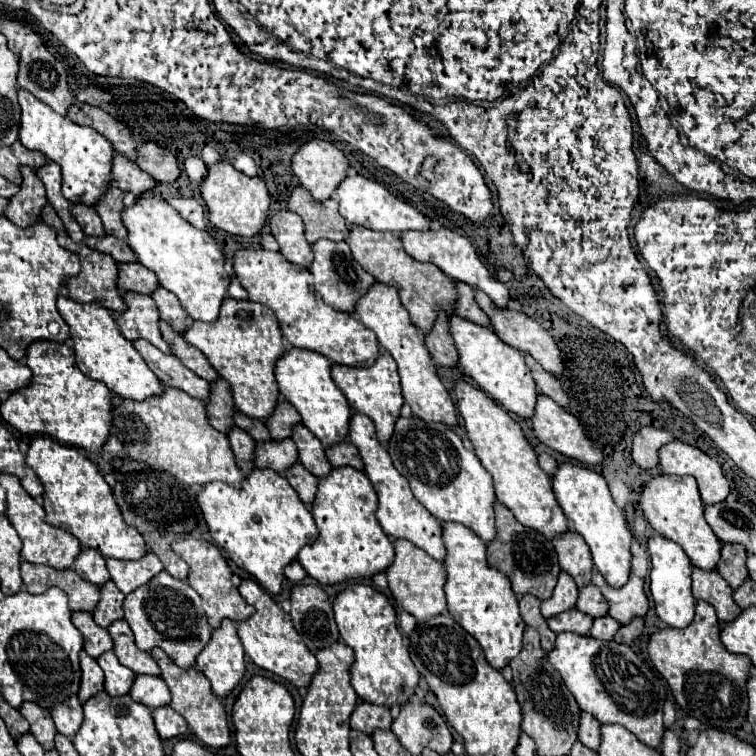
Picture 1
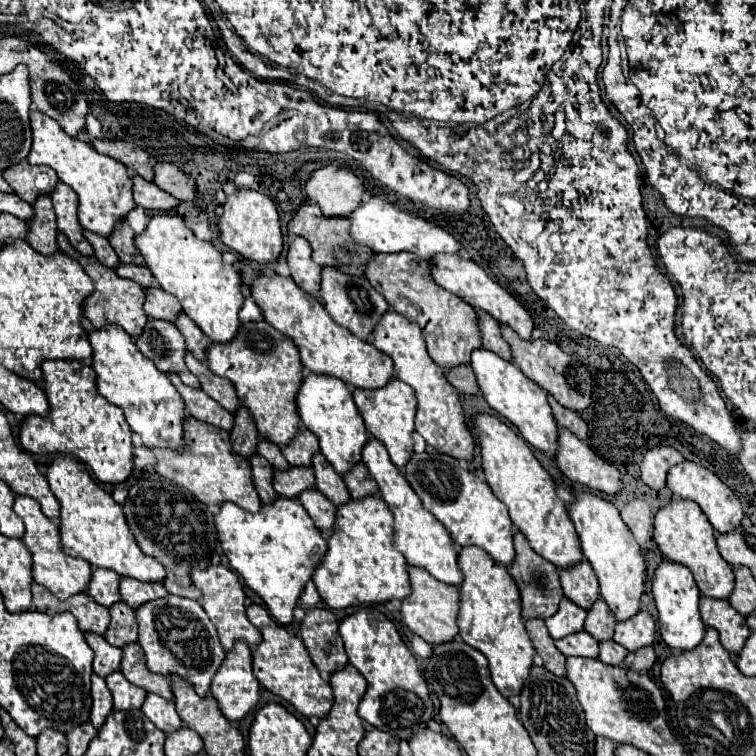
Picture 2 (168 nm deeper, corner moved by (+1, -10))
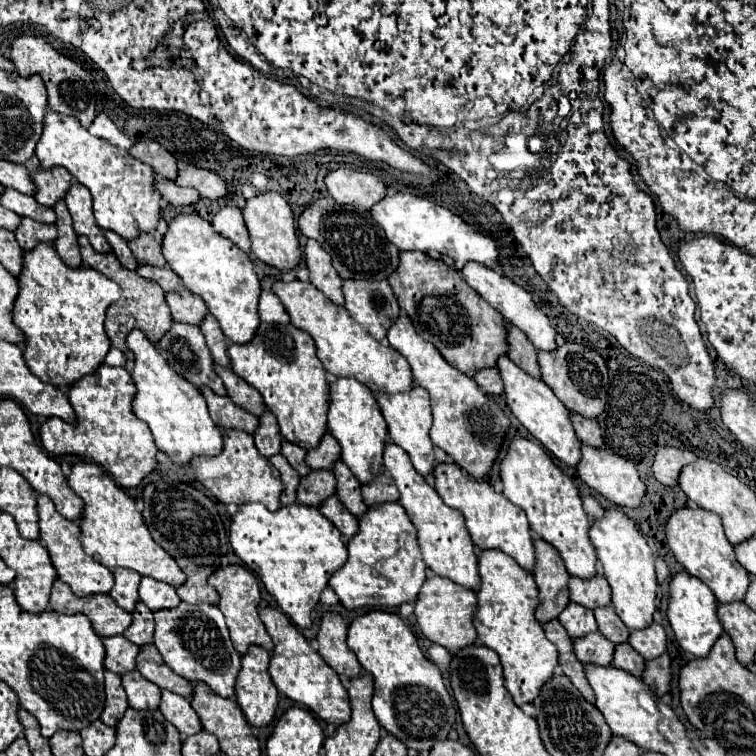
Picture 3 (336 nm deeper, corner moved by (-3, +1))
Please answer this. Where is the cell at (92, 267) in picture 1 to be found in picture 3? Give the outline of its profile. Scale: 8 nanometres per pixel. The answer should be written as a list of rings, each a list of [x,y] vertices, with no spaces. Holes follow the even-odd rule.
[[[78,237],[78,243],[80,243],[80,251],[82,251],[82,261],[86,267],[92,267],[100,273],[104,273],[108,279],[116,281],[120,287],[122,287],[122,297],[108,309],[108,315],[106,315],[106,333],[112,341],[112,347],[120,349],[124,353],[124,357],[128,361],[132,361],[132,353],[128,353],[128,347],[126,347],[126,337],[132,329],[140,329],[146,333],[146,337],[158,345],[158,341],[170,331],[174,319],[170,315],[170,307],[164,299],[164,291],[160,289],[160,285],[156,287],[152,281],[140,277],[136,271],[130,271],[130,269],[124,269],[120,265],[120,261],[116,259],[114,253],[98,253],[92,249],[90,241],[86,237]]]

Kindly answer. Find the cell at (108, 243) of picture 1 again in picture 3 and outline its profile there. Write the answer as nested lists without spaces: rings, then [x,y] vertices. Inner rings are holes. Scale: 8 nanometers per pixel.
[[[144,265],[144,267],[138,267],[136,273],[138,273],[140,277],[144,277],[144,279],[150,279],[150,281],[158,283],[166,293],[168,293],[168,291],[180,291],[180,289],[184,289],[180,277],[178,277],[168,265],[166,265],[164,269],[156,269],[156,267],[152,267],[152,265]]]

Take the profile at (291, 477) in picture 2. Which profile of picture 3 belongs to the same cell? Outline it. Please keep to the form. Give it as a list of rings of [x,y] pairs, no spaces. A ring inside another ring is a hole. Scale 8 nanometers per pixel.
[[[312,471],[308,477],[302,477],[300,489],[298,489],[298,501],[310,507],[320,507],[330,495],[336,493],[336,477],[332,471]]]

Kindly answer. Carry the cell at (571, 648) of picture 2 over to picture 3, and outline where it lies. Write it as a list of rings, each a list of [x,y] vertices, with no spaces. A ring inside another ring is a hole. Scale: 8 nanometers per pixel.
[[[598,631],[588,633],[588,637],[580,637],[574,641],[574,651],[576,657],[584,665],[612,665],[612,655],[614,655],[612,641],[602,637]]]

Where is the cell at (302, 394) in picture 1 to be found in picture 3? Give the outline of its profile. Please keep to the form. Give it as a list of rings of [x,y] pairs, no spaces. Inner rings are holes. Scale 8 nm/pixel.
[[[338,379],[330,385],[330,395],[332,401],[328,409],[328,431],[338,439],[342,447],[342,461],[350,467],[358,481],[366,485],[384,471],[382,453],[388,441],[388,427],[378,407],[376,395],[356,379]]]

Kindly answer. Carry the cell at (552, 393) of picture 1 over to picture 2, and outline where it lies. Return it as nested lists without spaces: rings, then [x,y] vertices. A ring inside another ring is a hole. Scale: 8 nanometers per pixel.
[[[548,394],[548,404],[550,404],[550,408],[552,408],[552,414],[554,414],[558,426],[568,428],[568,430],[570,430],[572,434],[576,434],[580,440],[586,440],[588,426],[586,426],[586,422],[580,418],[578,412],[572,412],[572,410],[556,404],[554,396],[550,396],[550,394]]]

